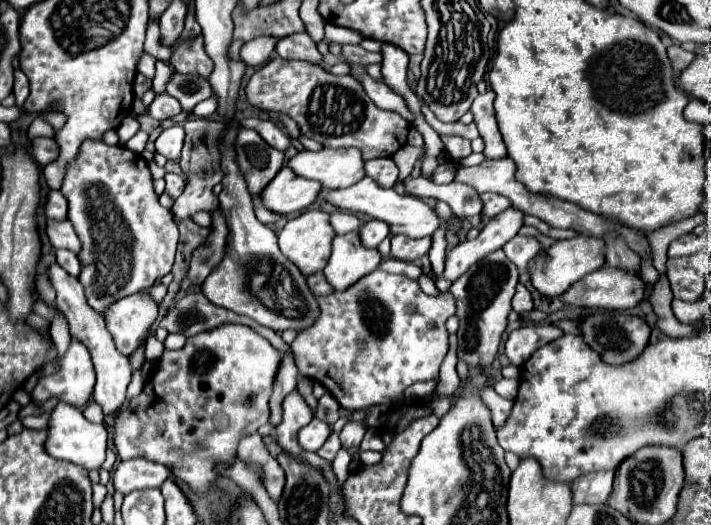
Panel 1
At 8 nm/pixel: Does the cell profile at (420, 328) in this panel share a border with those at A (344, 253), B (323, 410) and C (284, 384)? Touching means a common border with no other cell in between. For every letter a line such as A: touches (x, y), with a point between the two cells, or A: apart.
A: touches (358, 281)
B: touches (334, 398)
C: touches (294, 363)

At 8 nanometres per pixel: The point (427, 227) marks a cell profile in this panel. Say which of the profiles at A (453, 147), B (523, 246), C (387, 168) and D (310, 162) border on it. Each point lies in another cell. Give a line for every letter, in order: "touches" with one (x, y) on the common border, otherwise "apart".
A: apart
B: apart
C: touches (377, 184)
D: touches (345, 186)

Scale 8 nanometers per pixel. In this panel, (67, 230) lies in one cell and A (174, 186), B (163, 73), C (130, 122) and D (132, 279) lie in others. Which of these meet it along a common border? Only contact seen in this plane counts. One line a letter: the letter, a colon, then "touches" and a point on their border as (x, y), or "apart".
A: apart
B: apart
C: apart
D: touches (76, 234)

